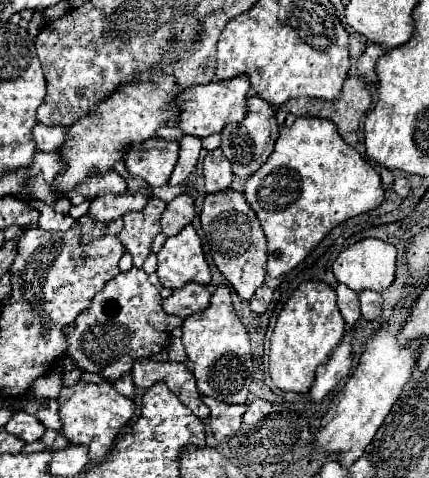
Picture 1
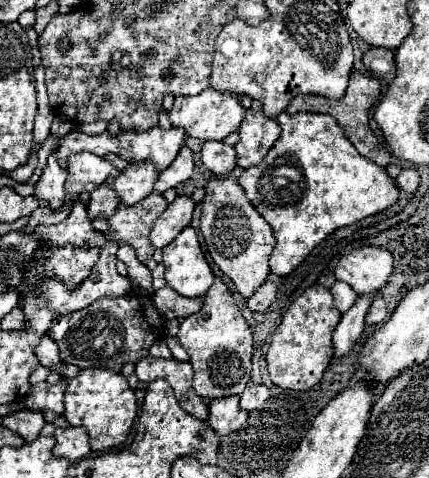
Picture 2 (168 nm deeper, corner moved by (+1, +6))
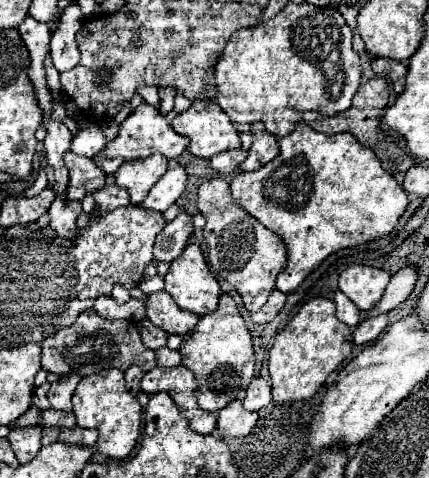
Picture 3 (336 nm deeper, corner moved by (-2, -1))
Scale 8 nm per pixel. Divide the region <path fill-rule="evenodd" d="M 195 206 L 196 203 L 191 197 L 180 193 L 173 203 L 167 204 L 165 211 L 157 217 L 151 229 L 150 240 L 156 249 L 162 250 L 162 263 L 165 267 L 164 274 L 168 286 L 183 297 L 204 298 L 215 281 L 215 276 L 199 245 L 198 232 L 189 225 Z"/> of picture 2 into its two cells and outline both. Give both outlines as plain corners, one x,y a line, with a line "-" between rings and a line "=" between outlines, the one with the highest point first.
179,194
173,203
167,204
165,211
157,217
151,229
150,240
156,249
162,250
173,239
190,226
196,203
191,197
=
188,226
162,249
167,284
183,297
204,298
215,281
197,234
194,227

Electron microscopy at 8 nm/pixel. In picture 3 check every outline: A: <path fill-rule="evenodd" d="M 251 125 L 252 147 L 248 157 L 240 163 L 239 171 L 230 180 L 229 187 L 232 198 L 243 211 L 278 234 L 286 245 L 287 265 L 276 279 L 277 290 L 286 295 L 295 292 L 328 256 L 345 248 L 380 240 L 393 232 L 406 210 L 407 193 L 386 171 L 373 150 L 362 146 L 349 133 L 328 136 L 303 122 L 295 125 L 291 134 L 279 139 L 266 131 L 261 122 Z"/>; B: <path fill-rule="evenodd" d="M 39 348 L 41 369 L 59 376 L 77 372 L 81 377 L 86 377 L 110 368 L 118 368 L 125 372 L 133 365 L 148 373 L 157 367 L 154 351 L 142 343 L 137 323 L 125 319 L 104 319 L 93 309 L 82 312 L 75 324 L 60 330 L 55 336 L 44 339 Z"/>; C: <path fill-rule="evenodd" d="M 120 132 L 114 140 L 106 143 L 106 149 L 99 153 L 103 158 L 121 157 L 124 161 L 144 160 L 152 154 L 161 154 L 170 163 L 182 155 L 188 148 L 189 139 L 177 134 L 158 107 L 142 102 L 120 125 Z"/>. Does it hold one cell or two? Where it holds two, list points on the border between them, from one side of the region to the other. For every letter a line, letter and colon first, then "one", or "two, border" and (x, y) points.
A: two, border (278, 139), (278, 152), (272, 159), (257, 169), (239, 171)
B: one
C: one

